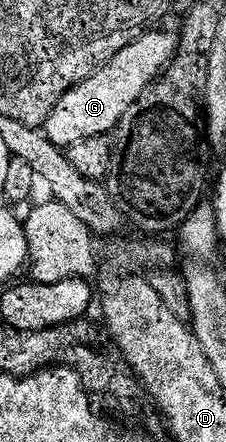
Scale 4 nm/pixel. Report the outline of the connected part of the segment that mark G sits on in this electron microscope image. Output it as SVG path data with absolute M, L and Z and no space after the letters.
M152 31L141 35L129 47L121 50L113 60L103 65L92 77L74 85L57 103L57 107L49 115L45 126L45 134L52 144L61 150L68 150L73 143L81 143L81 139L93 139L110 134L119 125L119 120L141 99L147 88L163 74L175 59L179 46L179 38L174 32L159 33Z

